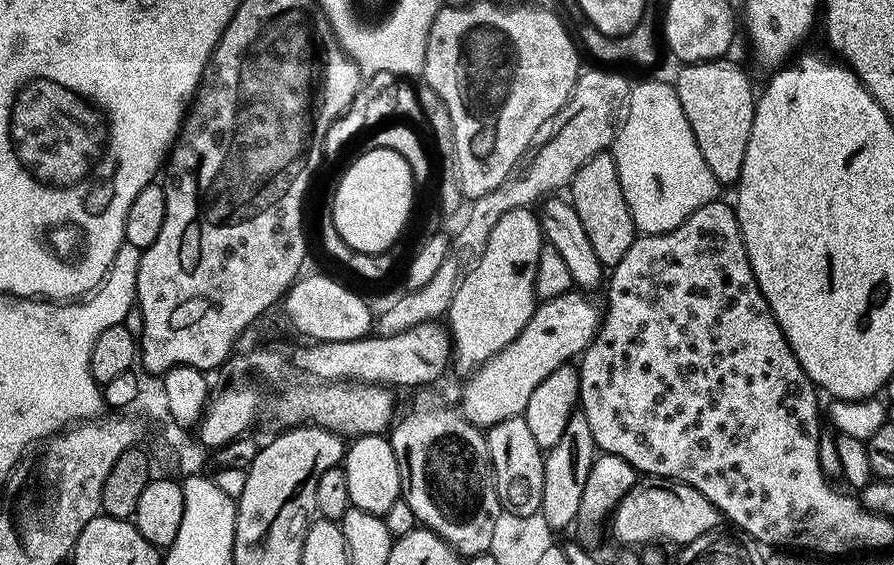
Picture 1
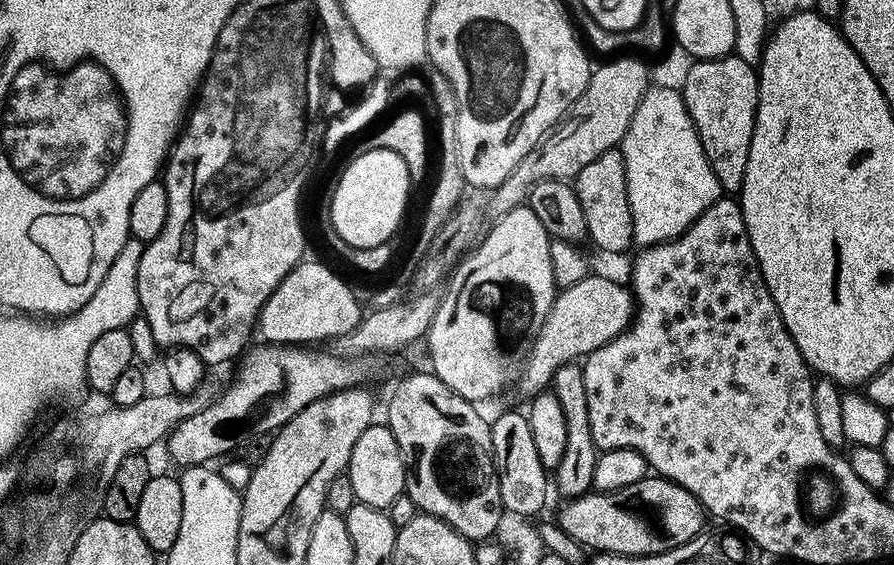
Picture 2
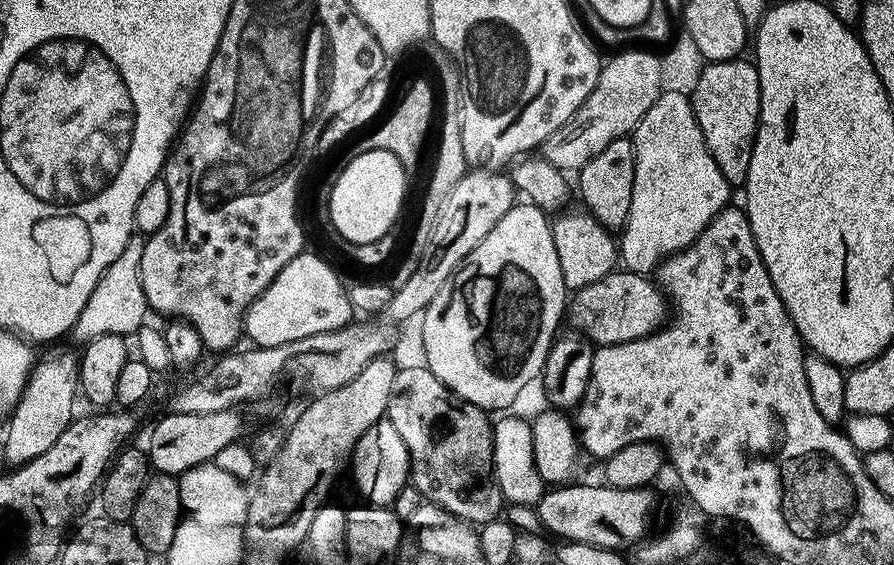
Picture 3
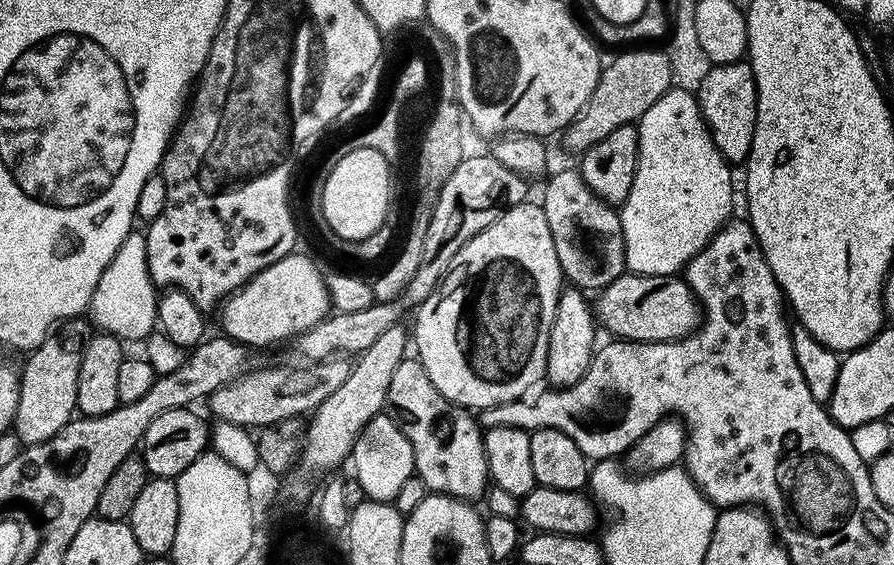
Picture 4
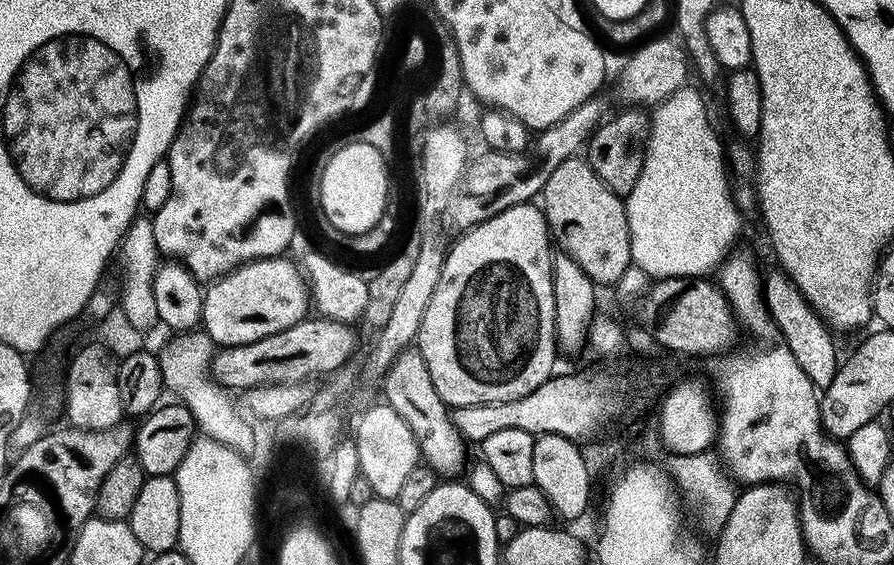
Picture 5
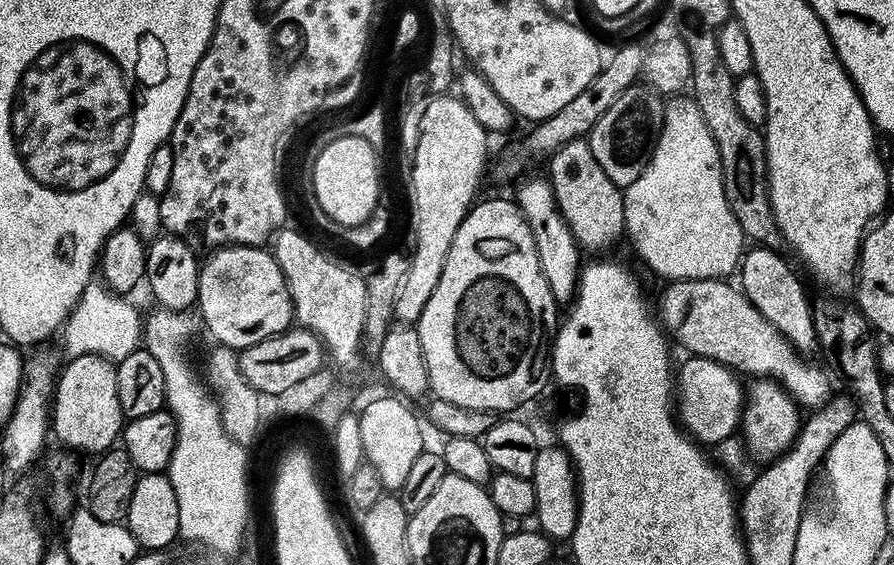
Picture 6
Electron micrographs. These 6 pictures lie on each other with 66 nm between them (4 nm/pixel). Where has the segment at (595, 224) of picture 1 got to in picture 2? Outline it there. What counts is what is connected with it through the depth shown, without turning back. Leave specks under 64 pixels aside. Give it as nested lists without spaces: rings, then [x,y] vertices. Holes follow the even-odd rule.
[[[619,147],[598,154],[594,162],[587,164],[574,181],[576,197],[582,206],[582,218],[587,239],[593,240],[604,252],[624,252],[633,247],[632,211],[626,182],[626,162]]]

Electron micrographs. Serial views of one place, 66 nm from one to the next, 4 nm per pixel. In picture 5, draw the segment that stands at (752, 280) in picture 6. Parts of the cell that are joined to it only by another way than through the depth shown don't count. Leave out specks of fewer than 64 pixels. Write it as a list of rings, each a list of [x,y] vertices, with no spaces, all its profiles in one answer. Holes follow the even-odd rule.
[[[773,270],[772,273],[765,275],[762,280],[764,290],[764,301],[772,315],[772,321],[776,323],[776,329],[780,332],[780,339],[794,354],[794,362],[802,366],[802,374],[810,378],[812,385],[817,390],[823,390],[834,382],[838,359],[836,360],[836,344],[831,340],[830,330],[811,307],[809,307],[798,286],[783,272]]]

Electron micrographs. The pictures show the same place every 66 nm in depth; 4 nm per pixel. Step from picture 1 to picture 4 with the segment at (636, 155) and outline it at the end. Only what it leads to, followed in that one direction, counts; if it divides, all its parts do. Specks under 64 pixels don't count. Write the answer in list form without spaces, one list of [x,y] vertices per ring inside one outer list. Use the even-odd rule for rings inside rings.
[[[671,87],[666,94],[662,94],[662,98],[658,98],[658,102],[654,102],[654,106],[642,114],[636,124],[636,133],[638,166],[634,174],[634,186],[630,186],[630,194],[619,209],[624,235],[624,267],[629,273],[638,276],[671,277],[688,265],[733,215],[733,169],[718,146],[714,146],[704,124],[704,115],[700,112],[700,103],[693,93],[686,90]]]

